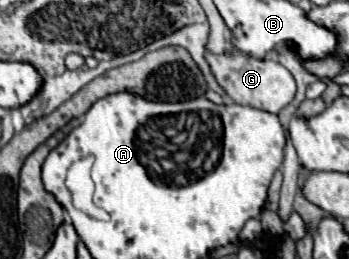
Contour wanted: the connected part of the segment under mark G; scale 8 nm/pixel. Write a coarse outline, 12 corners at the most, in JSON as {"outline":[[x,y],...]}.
{"outline":[[206,55],[238,105],[278,113],[296,93],[274,59]]}

